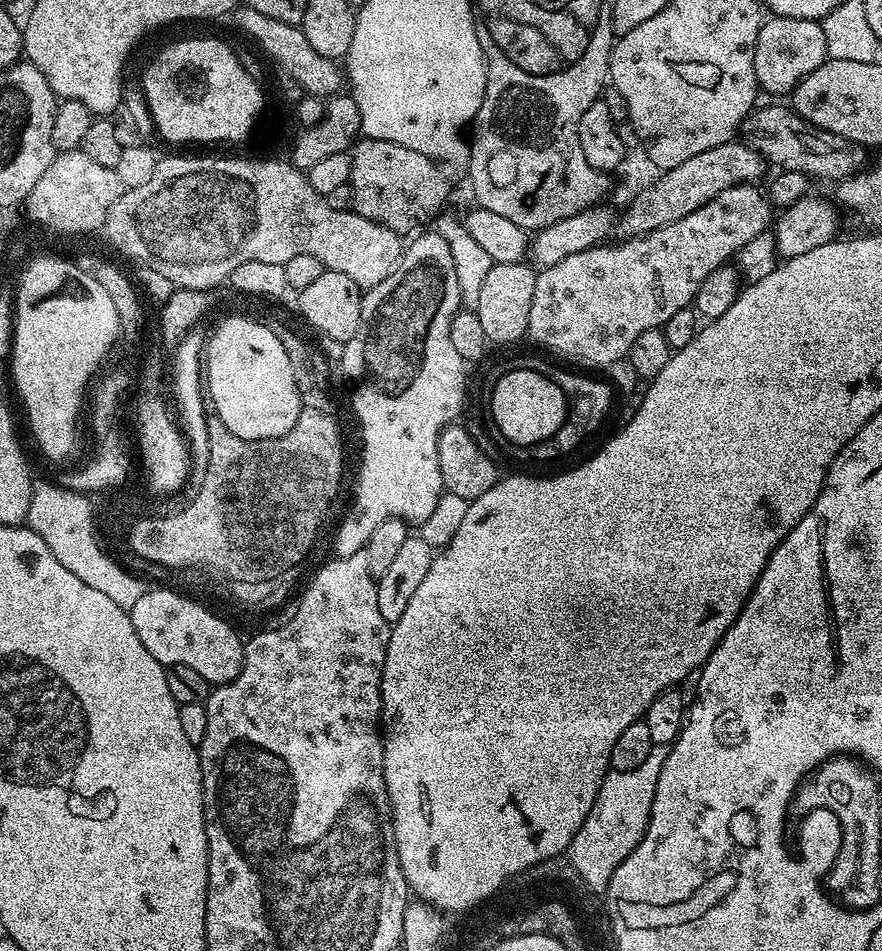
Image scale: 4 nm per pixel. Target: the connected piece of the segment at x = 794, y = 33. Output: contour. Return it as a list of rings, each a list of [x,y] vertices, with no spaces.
[[[769,15],[761,23],[758,30],[758,42],[754,46],[754,74],[757,85],[778,96],[791,94],[796,84],[806,78],[818,66],[829,59],[826,48],[826,37],[819,20],[803,20],[802,18],[786,18],[785,16]]]

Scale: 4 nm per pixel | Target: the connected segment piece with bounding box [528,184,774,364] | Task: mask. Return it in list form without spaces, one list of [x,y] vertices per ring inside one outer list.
[[[739,184],[730,190],[722,190],[718,198],[714,198],[706,206],[694,210],[694,214],[686,214],[686,218],[678,218],[678,222],[670,222],[670,226],[662,226],[658,230],[645,232],[643,236],[629,236],[621,239],[621,244],[611,244],[605,242],[596,245],[594,248],[582,250],[582,254],[570,254],[570,258],[562,258],[562,262],[554,262],[554,266],[540,268],[536,285],[534,286],[534,302],[530,306],[530,322],[528,323],[528,336],[536,344],[541,344],[544,348],[549,348],[552,352],[557,352],[560,356],[569,356],[572,360],[581,360],[584,364],[616,364],[625,359],[634,346],[634,338],[646,330],[663,328],[666,322],[670,322],[672,315],[678,310],[689,307],[695,301],[698,294],[698,286],[702,286],[703,280],[710,275],[710,270],[718,270],[723,264],[729,263],[737,252],[750,242],[757,234],[769,231],[770,225],[774,220],[774,209],[768,203],[767,195],[763,191],[759,192],[756,184]]]

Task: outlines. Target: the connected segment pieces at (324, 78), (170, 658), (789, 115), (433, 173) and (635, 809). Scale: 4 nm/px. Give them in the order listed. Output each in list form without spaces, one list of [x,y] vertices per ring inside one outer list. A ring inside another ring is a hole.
[[[243,6],[237,7],[231,13],[230,20],[233,20],[289,76],[287,79],[291,83],[297,84],[307,95],[328,98],[341,91],[341,65],[330,58],[322,58],[318,50],[313,50],[310,42],[306,42],[303,27],[290,22],[278,22],[278,18],[270,18],[261,14],[259,10],[250,10]]]
[[[149,587],[130,609],[132,625],[138,638],[142,638],[142,646],[146,646],[162,665],[190,666],[190,670],[202,674],[210,686],[238,678],[244,661],[245,641],[242,636],[240,640],[239,634],[206,605],[183,596],[183,591],[173,591]]]
[[[776,102],[774,106],[757,107],[749,115],[744,124],[744,135],[747,136],[745,139],[749,147],[759,152],[765,161],[776,165],[774,167],[777,169],[805,173],[813,179],[839,182],[854,173],[858,164],[853,154],[855,151],[847,140],[807,123],[789,105],[778,104],[780,103]]]
[[[361,138],[356,141],[350,155],[352,208],[362,218],[378,222],[394,232],[408,234],[424,226],[419,224],[427,220],[435,221],[445,211],[448,176],[444,172],[447,171],[437,161],[426,158],[426,154],[398,146],[398,142]]]
[[[653,744],[650,754],[634,770],[608,771],[602,786],[598,790],[598,798],[586,814],[586,822],[574,834],[566,856],[574,861],[582,877],[594,888],[602,888],[612,866],[625,854],[632,853],[642,842],[646,834],[646,826],[650,822],[654,790],[658,790],[658,774],[662,774],[662,766],[668,757],[669,745]]]

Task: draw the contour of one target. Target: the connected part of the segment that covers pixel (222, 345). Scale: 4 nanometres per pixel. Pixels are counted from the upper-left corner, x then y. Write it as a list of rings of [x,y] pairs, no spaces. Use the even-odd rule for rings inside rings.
[[[247,315],[228,316],[220,320],[221,324],[217,326],[216,333],[213,336],[211,334],[206,344],[206,357],[208,360],[207,388],[210,390],[210,394],[214,396],[214,406],[218,406],[218,418],[222,418],[226,430],[230,430],[240,438],[251,438],[254,434],[268,434],[272,438],[278,438],[282,434],[286,434],[286,430],[290,430],[290,426],[294,426],[294,422],[298,422],[298,414],[302,407],[298,387],[295,385],[294,374],[291,372],[290,358],[286,356],[286,350],[273,332],[273,329],[267,323],[266,325],[259,324],[256,320],[248,319]]]

